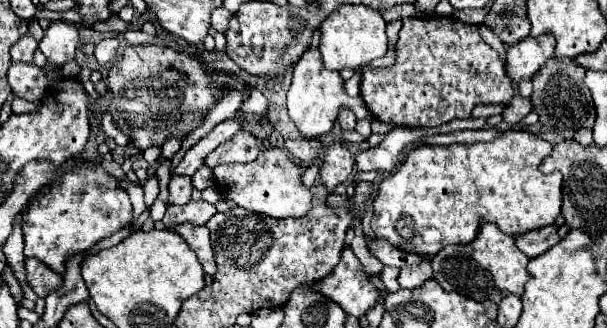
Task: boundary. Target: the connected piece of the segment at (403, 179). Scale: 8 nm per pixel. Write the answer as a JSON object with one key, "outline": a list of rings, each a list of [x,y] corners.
{"outline":[[[509,129],[505,131],[501,137],[493,139],[493,141],[487,141],[487,143],[455,143],[455,145],[423,145],[423,147],[417,147],[413,149],[405,163],[397,169],[397,173],[389,175],[381,187],[379,187],[379,195],[377,199],[373,201],[373,219],[371,219],[371,229],[373,233],[379,237],[379,239],[387,239],[391,245],[395,245],[397,249],[405,251],[405,253],[417,253],[417,255],[429,255],[433,257],[435,253],[439,253],[443,247],[447,245],[467,245],[471,243],[477,233],[479,233],[479,223],[481,221],[491,221],[495,223],[503,233],[507,235],[521,235],[521,233],[529,233],[529,231],[535,231],[535,229],[541,229],[541,227],[547,227],[547,225],[553,225],[557,215],[561,213],[561,175],[559,173],[551,173],[551,175],[543,175],[539,171],[539,165],[543,159],[547,159],[551,155],[551,145],[547,141],[543,141],[541,137],[533,135],[533,133],[527,133],[527,131],[515,131],[515,129]]]}

